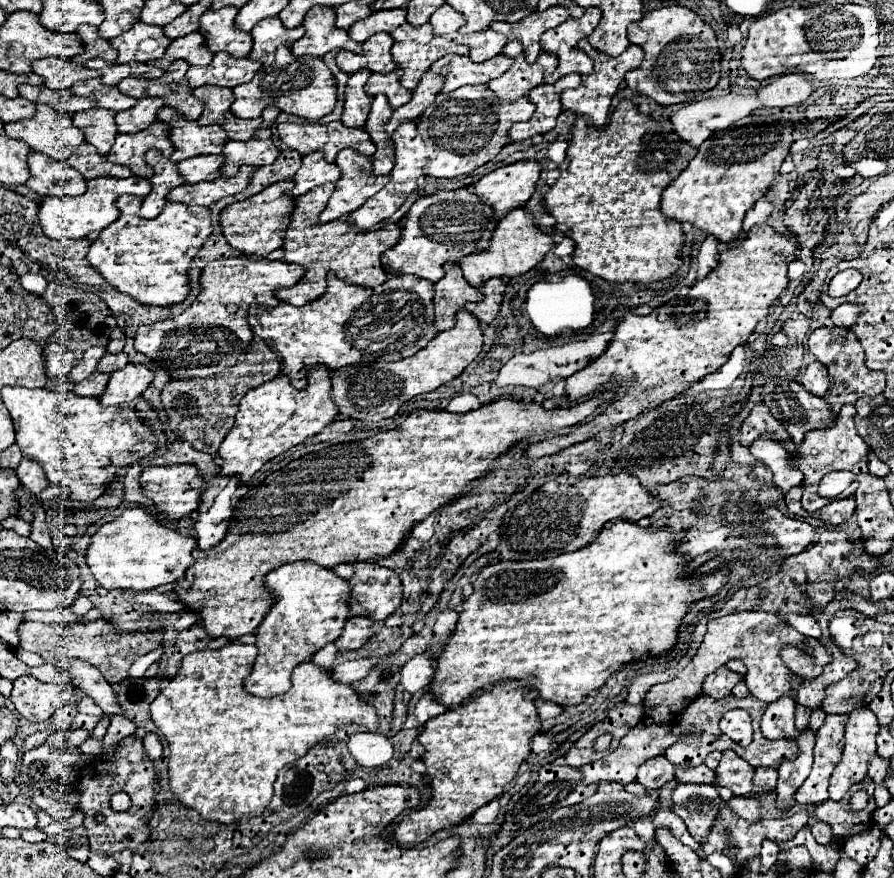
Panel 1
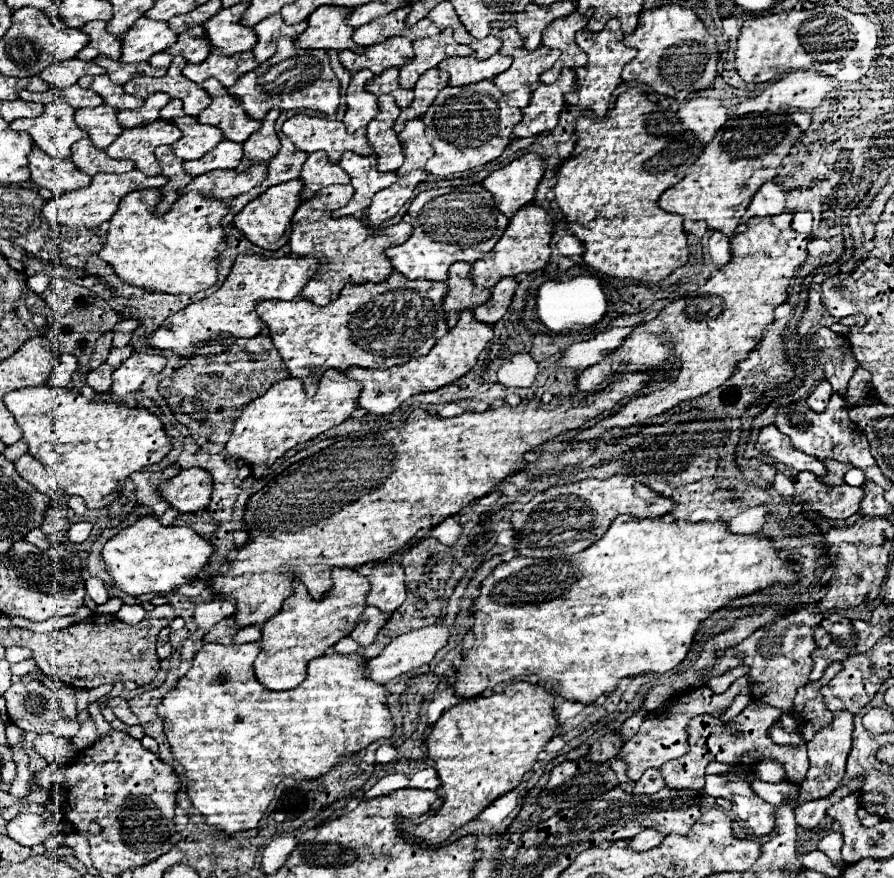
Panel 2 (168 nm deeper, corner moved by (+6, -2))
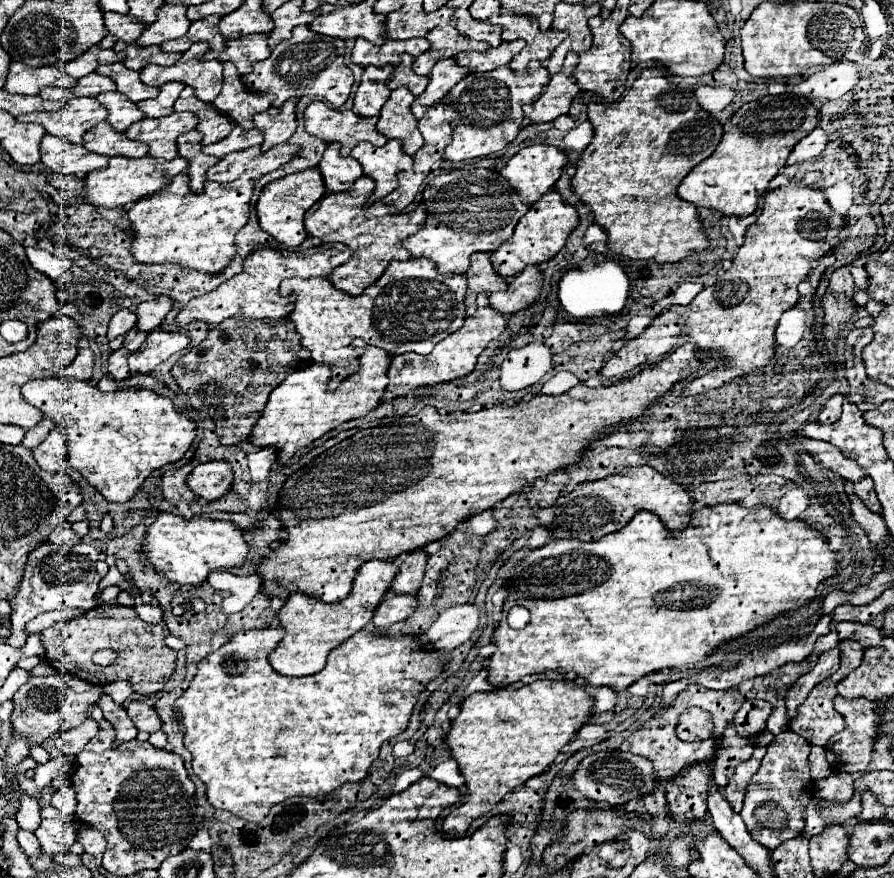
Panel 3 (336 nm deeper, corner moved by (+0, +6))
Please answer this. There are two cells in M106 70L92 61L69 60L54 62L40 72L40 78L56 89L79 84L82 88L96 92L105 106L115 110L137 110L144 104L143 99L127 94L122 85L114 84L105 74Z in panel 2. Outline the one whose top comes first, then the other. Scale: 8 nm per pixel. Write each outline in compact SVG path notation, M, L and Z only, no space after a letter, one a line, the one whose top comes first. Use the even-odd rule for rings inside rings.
M74 57L49 64L39 75L48 86L63 89L77 84L81 76L101 75L105 72L104 68L92 61L78 60Z
M105 73L81 76L78 84L82 88L96 92L102 98L105 106L110 106L118 111L137 110L144 104L143 99L124 92L122 85L114 84Z

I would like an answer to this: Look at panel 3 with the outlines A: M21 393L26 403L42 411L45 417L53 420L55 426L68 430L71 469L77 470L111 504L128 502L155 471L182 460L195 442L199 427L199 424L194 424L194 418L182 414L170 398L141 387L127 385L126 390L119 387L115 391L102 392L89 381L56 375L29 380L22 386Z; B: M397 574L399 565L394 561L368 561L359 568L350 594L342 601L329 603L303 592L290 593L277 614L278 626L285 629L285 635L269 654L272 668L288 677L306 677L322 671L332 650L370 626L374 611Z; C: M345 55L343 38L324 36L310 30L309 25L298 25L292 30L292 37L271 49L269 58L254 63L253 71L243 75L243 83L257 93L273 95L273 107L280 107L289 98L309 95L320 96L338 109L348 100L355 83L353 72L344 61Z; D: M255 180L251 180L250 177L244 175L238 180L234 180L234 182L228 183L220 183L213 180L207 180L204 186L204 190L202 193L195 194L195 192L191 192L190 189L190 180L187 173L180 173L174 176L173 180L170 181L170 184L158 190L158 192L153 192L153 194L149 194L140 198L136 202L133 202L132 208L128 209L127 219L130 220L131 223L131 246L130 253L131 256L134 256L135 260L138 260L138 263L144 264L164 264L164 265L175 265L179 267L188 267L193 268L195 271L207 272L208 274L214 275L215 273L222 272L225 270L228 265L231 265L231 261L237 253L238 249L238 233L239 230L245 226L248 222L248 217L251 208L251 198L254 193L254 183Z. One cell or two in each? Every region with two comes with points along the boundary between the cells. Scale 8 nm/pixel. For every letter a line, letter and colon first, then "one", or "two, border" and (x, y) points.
A: one
B: one
C: one
D: one

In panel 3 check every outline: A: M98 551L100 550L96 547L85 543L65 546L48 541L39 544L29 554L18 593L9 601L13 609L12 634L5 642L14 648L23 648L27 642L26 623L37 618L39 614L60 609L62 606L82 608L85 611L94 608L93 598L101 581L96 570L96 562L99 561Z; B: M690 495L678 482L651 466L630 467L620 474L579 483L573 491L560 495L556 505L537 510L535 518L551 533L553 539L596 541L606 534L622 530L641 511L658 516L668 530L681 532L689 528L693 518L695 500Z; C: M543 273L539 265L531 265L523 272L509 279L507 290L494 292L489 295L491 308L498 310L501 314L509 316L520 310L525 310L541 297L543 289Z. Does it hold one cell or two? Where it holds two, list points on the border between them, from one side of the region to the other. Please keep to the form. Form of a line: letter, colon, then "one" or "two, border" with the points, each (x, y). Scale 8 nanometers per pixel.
A: one
B: one
C: one

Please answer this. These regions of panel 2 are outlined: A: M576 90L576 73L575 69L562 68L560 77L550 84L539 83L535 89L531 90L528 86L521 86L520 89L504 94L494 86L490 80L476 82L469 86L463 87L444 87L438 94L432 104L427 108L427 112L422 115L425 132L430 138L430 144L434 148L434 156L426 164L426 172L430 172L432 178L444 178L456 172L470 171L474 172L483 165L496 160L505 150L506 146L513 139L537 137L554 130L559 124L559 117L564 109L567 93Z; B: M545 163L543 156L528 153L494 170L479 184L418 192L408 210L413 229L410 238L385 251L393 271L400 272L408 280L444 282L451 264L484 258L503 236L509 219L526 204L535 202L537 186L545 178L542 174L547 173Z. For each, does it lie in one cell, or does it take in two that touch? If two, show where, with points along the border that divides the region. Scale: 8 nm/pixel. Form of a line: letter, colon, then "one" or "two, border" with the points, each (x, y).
A: two, border (532, 90), (529, 95), (529, 101), (522, 109), (521, 119), (512, 129), (512, 137)
B: two, border (481, 183), (491, 194), (495, 205), (508, 219)

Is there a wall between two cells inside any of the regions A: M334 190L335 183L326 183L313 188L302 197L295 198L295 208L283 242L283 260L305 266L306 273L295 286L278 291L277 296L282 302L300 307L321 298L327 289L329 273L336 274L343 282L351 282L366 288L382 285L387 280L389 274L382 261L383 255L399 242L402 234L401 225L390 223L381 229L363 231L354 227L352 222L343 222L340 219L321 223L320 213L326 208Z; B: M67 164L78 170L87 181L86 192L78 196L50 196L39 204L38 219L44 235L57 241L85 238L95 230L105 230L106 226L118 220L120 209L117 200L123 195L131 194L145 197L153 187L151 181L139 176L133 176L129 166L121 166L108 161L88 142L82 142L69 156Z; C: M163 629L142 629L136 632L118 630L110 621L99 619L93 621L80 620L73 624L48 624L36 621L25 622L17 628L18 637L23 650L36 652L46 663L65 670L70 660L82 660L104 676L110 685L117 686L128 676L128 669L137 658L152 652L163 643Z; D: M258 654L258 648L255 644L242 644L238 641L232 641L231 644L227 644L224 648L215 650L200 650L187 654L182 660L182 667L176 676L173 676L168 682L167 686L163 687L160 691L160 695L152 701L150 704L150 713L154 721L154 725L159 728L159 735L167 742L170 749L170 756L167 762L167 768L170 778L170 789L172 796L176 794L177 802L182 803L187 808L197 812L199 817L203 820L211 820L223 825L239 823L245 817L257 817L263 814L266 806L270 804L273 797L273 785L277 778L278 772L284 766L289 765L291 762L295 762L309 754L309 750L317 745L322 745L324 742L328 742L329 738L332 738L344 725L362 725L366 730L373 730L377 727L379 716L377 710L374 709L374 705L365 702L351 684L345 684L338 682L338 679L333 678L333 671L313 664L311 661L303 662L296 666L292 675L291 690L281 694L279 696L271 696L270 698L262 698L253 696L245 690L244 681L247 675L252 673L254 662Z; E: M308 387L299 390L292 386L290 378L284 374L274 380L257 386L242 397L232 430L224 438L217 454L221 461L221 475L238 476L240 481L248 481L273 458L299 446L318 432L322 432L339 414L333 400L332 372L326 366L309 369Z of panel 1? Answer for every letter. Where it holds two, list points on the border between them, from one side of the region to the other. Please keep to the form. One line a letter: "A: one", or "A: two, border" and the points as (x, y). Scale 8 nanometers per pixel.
A: one
B: two, border (132, 175), (125, 177), (100, 175), (87, 181)
C: one
D: one
E: one

